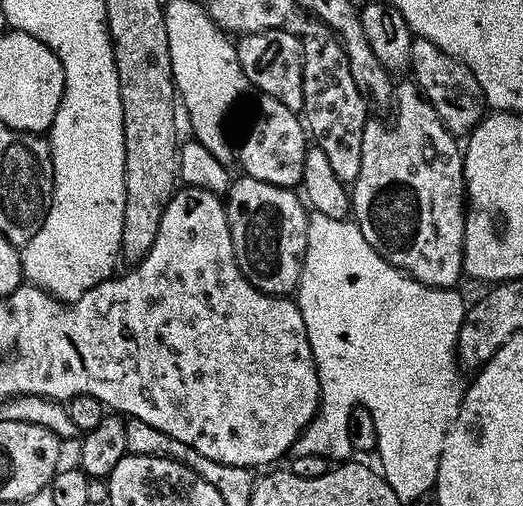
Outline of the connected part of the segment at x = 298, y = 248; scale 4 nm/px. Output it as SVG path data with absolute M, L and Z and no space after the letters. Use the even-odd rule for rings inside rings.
M240 175L228 189L226 208L236 262L251 278L252 285L263 293L288 295L300 283L308 246L310 213L305 202L299 197L300 202L294 194L292 189L262 183L262 179L247 175Z

